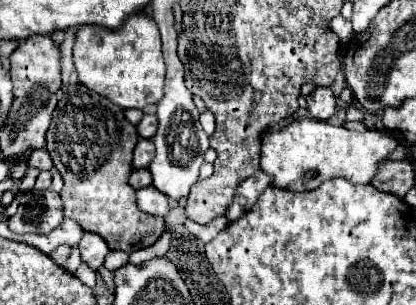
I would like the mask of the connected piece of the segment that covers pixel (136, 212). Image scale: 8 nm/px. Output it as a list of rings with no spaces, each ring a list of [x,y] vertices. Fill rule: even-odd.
[[[69,84],[63,88],[63,96],[53,112],[51,126],[47,130],[47,152],[53,160],[53,166],[63,176],[63,190],[59,192],[63,198],[65,216],[79,222],[85,232],[95,232],[105,238],[111,250],[125,250],[135,252],[141,248],[147,248],[159,240],[159,236],[165,230],[163,218],[147,216],[139,210],[135,204],[135,188],[127,184],[127,176],[133,172],[131,156],[135,150],[135,144],[139,142],[139,134],[135,132],[135,124],[131,124],[125,118],[125,110],[117,104],[111,104],[111,100],[87,90],[83,84]]]

